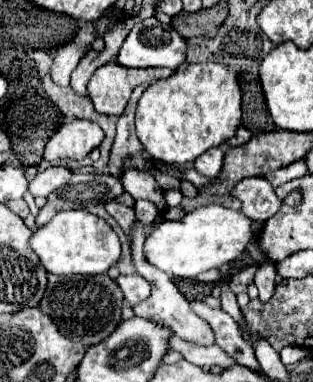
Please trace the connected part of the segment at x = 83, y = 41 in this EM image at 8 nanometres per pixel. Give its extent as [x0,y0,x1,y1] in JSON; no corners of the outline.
[52,19,112,87]

